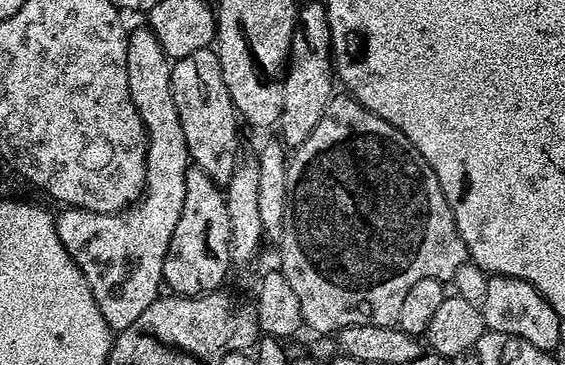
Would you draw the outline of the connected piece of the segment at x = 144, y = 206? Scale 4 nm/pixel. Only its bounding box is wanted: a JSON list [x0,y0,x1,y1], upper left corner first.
[56,25,191,333]

